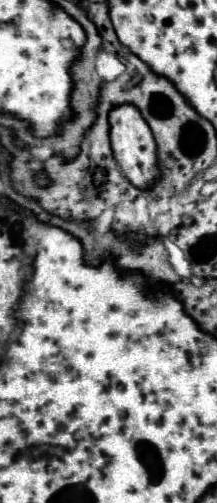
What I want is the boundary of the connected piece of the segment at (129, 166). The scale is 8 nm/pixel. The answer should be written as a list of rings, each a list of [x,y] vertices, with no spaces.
[[[120,104],[114,106],[108,114],[108,124],[110,124],[110,144],[114,150],[114,158],[122,170],[122,174],[138,188],[148,188],[160,174],[158,174],[158,164],[156,164],[156,144],[154,136],[146,124],[146,120],[140,116],[140,110],[132,104]]]

